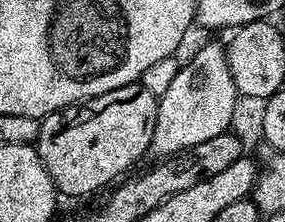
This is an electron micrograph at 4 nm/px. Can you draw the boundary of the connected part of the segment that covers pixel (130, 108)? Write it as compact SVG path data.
M133 83L43 118L34 144L57 190L63 196L84 197L123 178L127 169L151 150L157 104L158 98L144 85Z

